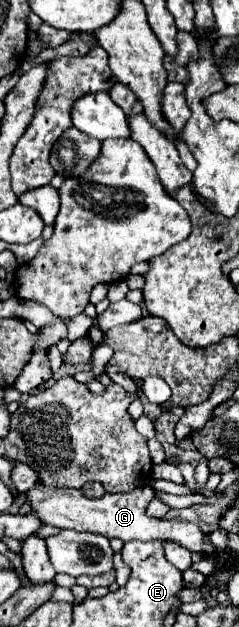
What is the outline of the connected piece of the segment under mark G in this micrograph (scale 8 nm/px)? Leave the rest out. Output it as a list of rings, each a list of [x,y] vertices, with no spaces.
[[[36,484],[34,488],[26,492],[26,500],[32,504],[32,510],[40,516],[44,524],[78,530],[78,532],[96,532],[106,538],[120,538],[124,542],[134,538],[136,540],[170,540],[190,548],[192,552],[206,552],[206,556],[214,554],[212,542],[202,544],[202,530],[196,524],[146,516],[146,506],[150,502],[150,496],[154,496],[154,490],[150,486],[136,488],[126,494],[104,494],[102,498],[96,498],[96,500],[86,498],[80,490],[74,490],[74,488],[48,488],[44,484]]]

